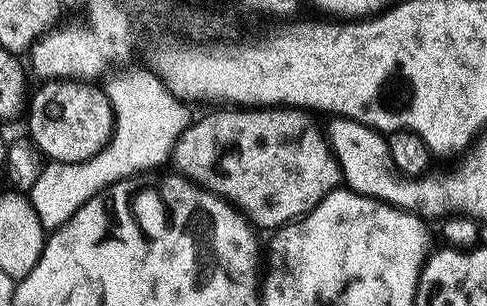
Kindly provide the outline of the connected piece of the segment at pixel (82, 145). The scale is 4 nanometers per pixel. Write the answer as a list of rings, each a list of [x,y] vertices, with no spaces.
[[[72,77],[44,81],[33,95],[31,92],[26,103],[27,115],[27,134],[36,150],[59,164],[85,162],[103,150],[113,135],[111,103],[92,81],[77,81]]]

